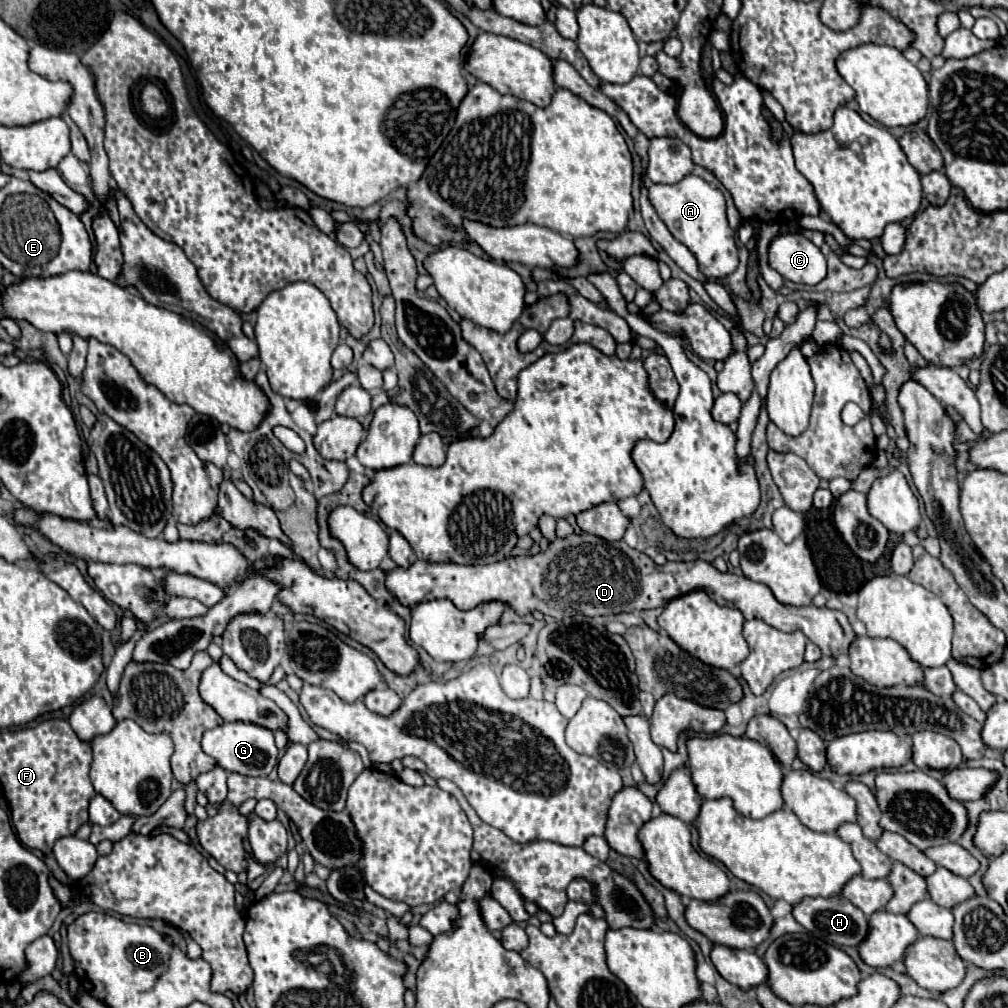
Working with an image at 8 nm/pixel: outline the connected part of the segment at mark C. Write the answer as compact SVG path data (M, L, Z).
M800 233L776 237L768 247L768 263L792 283L816 285L826 277L826 257Z

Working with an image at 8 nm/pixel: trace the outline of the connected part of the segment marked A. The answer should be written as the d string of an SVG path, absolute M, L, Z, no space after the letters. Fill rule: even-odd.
M686 175L676 185L650 185L650 201L670 233L684 243L696 257L700 271L708 279L724 279L738 267L736 235L726 219L726 203L722 191L696 175Z

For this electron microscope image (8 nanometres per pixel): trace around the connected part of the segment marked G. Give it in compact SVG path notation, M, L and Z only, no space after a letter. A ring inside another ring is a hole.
M242 721L236 723L224 723L218 729L210 729L202 737L202 749L210 757L216 759L220 767L224 767L230 773L240 773L240 775L268 775L278 761L278 749L274 745L274 733L268 729L262 729L258 725L246 725Z

